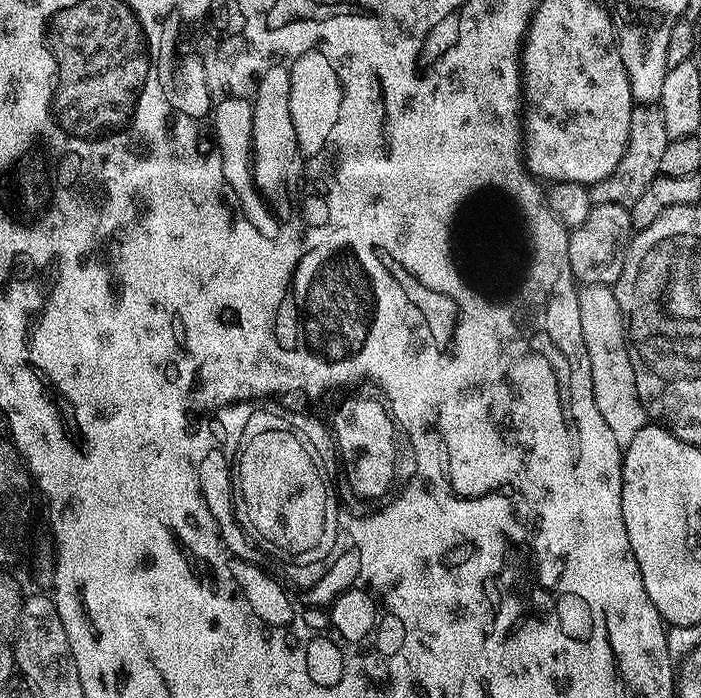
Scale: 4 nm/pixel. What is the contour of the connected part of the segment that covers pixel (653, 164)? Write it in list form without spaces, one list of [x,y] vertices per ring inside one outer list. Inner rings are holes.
[[[636,104],[632,110],[630,120],[630,138],[626,154],[622,156],[622,162],[602,182],[591,185],[590,191],[596,204],[623,204],[631,206],[642,198],[646,188],[661,175],[662,156],[668,145],[666,134],[666,121],[662,118],[659,107],[656,104]]]

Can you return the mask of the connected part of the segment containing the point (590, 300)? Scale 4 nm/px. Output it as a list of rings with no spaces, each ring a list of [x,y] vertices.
[[[605,284],[585,285],[579,291],[579,314],[582,338],[590,357],[591,384],[594,386],[595,402],[606,426],[613,431],[620,447],[625,448],[648,422],[645,408],[637,394],[633,363],[630,362],[628,342],[625,338],[624,319],[618,310],[615,291]]]

